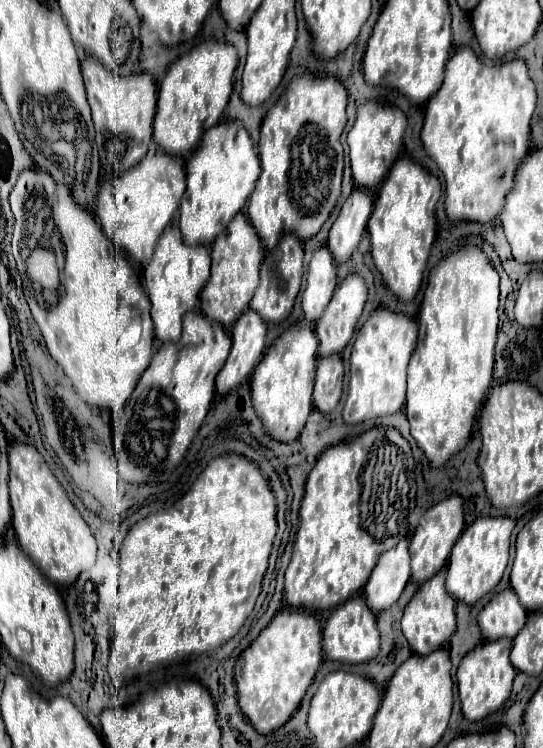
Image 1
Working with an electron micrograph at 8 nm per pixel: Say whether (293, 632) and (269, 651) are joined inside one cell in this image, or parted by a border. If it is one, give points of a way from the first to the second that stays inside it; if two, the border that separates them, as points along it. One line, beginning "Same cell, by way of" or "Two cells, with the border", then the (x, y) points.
Same cell, by way of (280, 641)

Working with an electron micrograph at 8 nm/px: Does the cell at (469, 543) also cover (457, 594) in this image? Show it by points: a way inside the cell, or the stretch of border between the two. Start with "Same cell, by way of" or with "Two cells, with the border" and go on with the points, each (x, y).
Same cell, by way of (460, 554)

